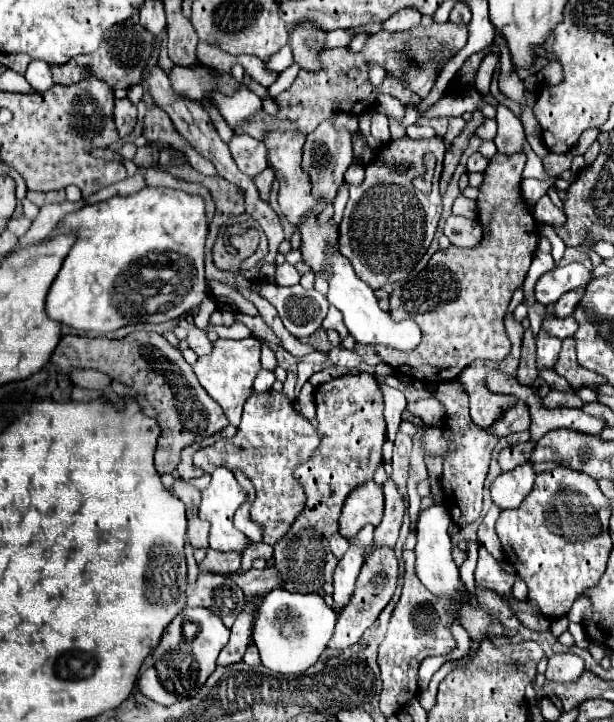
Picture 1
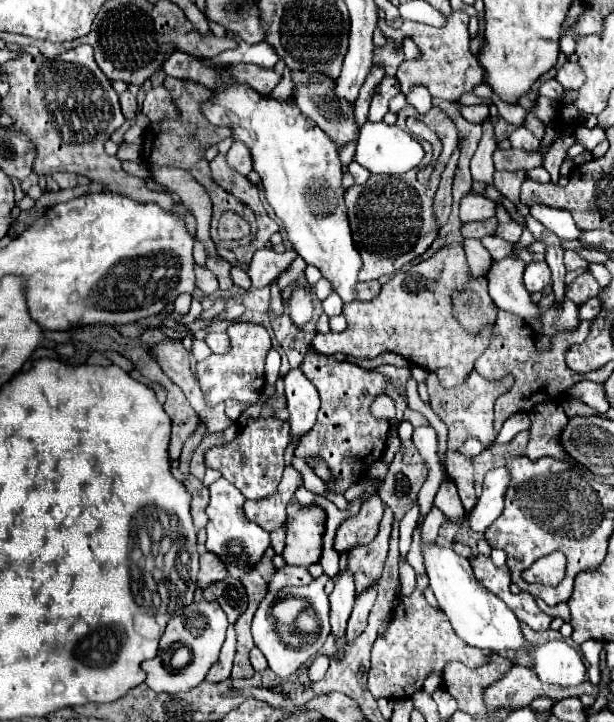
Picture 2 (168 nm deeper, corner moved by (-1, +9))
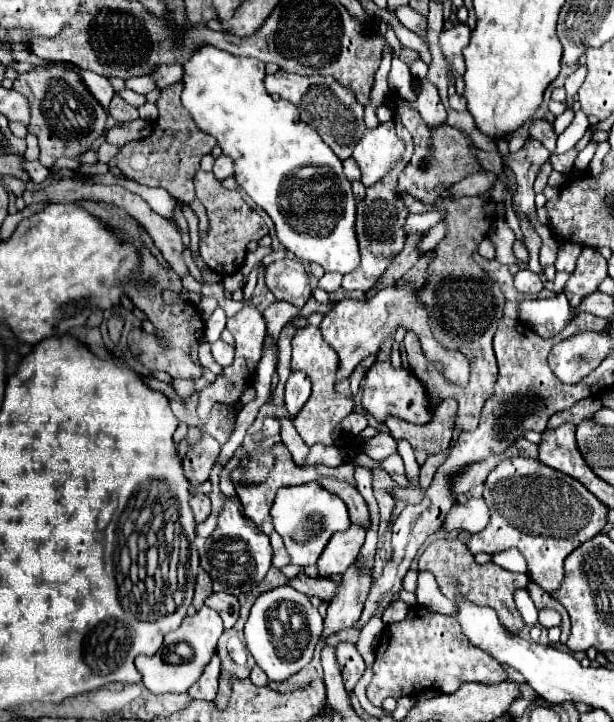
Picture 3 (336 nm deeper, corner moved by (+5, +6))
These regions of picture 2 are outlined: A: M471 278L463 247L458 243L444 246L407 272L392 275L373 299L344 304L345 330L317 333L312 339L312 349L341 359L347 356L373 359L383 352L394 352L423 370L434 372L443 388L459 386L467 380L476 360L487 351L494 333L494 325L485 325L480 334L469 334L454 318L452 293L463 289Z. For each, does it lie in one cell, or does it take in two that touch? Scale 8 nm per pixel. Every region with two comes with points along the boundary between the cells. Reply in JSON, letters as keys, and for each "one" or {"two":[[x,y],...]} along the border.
{"A":"one"}

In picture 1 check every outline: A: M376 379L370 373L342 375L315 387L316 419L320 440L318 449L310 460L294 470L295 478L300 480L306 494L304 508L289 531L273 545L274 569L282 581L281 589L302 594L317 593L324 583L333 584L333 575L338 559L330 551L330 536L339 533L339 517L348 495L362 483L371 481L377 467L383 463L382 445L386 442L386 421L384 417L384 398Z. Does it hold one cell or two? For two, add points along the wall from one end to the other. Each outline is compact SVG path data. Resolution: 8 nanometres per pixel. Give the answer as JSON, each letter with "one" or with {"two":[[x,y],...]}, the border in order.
{"A":"one"}

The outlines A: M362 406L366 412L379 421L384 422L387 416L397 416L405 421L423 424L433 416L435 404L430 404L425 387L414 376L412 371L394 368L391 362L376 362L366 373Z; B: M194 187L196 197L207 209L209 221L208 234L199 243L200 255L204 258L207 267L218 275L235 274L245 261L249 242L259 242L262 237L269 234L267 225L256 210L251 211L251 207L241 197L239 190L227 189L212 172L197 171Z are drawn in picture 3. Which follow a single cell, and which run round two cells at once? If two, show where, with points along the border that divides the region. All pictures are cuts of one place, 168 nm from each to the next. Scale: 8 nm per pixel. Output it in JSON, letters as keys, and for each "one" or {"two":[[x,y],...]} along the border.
{"A":"one","B":"one"}

